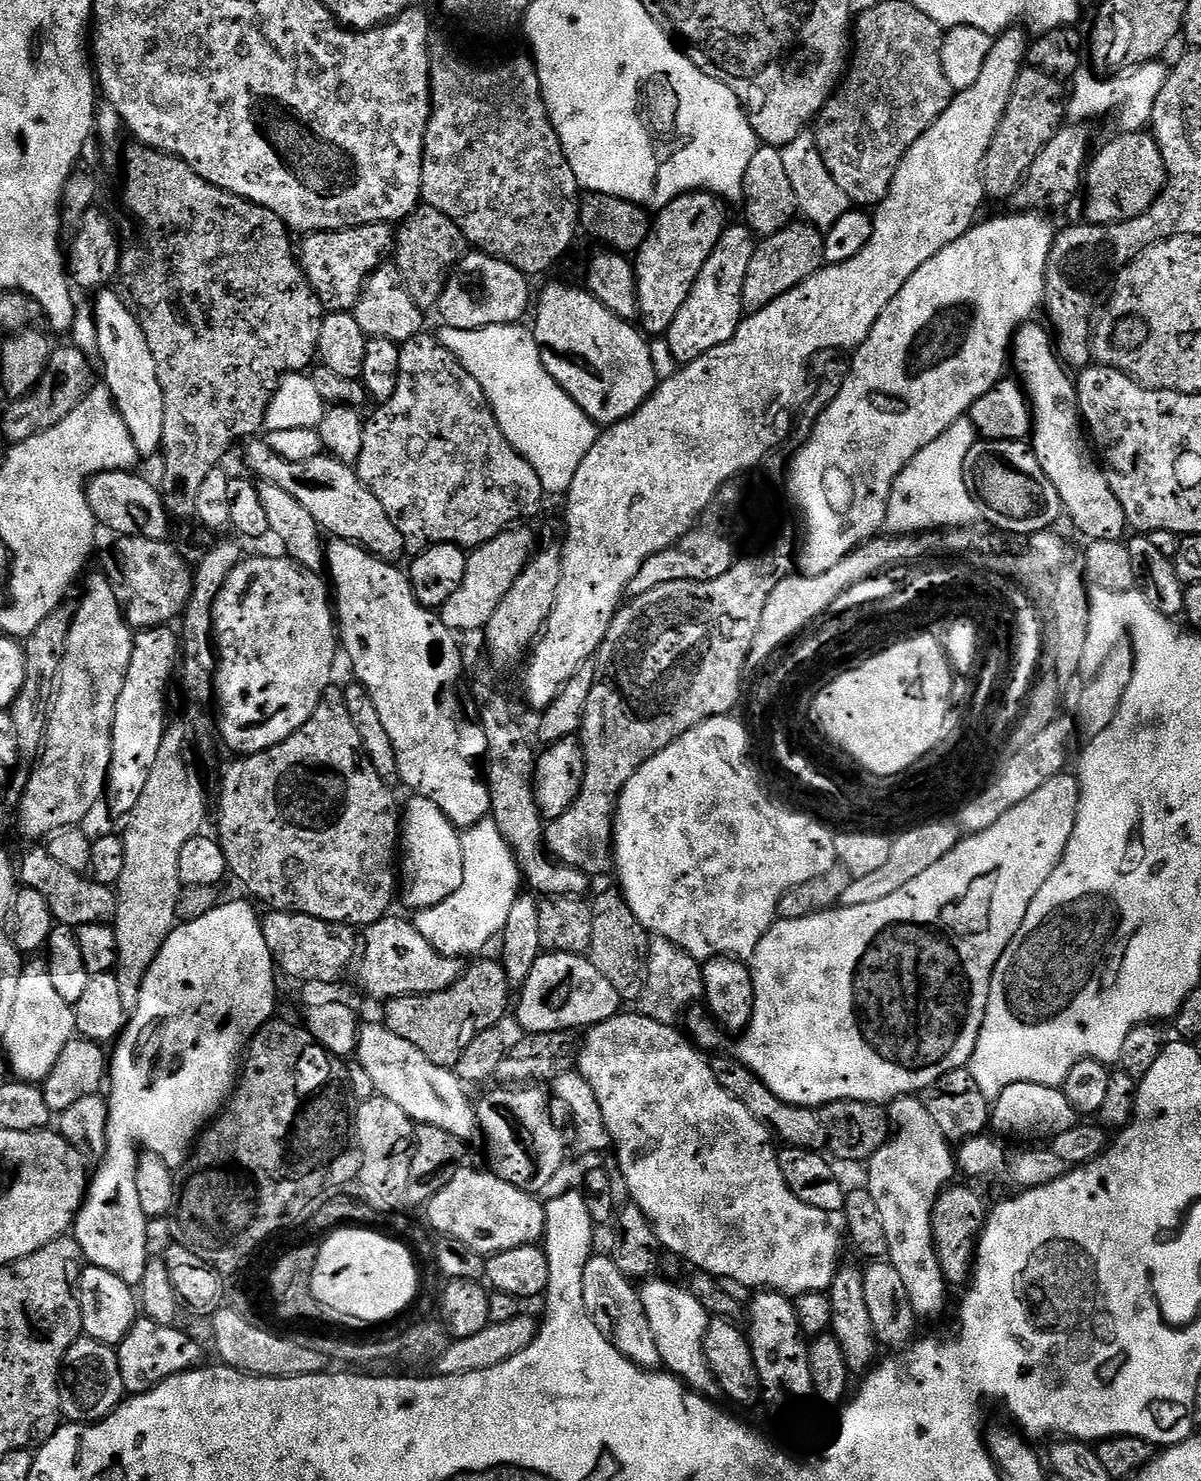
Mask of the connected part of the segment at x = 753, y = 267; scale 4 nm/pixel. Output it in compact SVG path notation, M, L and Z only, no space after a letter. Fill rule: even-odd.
M793 222L786 225L778 234L763 237L757 243L754 258L750 258L750 270L746 270L746 282L742 286L742 298L744 307L749 313L762 310L774 302L774 298L782 298L794 286L806 282L818 269L825 267L824 263L824 232L817 228L816 225L809 222Z

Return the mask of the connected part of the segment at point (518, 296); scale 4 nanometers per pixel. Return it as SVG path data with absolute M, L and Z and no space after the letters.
M491 254L476 255L480 256L469 255L463 261L464 268L457 267L448 278L448 285L444 287L438 301L440 312L444 315L443 323L458 330L478 330L523 321L527 312L529 315L534 300L534 288L532 292L528 285L531 284L529 277L508 260L501 260Z

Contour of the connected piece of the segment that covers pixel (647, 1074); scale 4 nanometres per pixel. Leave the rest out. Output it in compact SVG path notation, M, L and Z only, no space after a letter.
M624 1010L624 1011L621 1011L621 1012L620 1012L620 1013L619 1013L619 1014L618 1014L618 1015L616 1015L616 1016L615 1016L615 1017L614 1017L614 1018L610 1018L610 1019L609 1019L609 1020L607 1020L607 1021L606 1021L606 1022L602 1022L602 1023L601 1023L601 1024L594 1024L594 1025L592 1025L592 1027L591 1027L591 1028L589 1028L589 1029L587 1029L587 1032L586 1032L586 1035L585 1035L585 1036L588 1036L588 1037L586 1037L586 1038L585 1038L585 1040L584 1040L584 1044L583 1044L583 1040L582 1040L582 1047L581 1047L581 1048L580 1048L580 1049L579 1049L579 1052L578 1052L578 1071L579 1071L579 1073L580 1073L580 1075L581 1075L581 1076L584 1076L584 1077L585 1077L585 1078L586 1078L586 1082L590 1082L590 1086L591 1086L591 1087L592 1087L592 1089L593 1089L593 1090L594 1090L594 1094L598 1094L598 1106L602 1106L602 1114L603 1114L603 1115L604 1115L604 1121L605 1121L605 1122L606 1122L606 1130L607 1130L607 1131L608 1131L608 1133L609 1133L609 1134L610 1134L610 1138L611 1138L611 1139L612 1139L612 1142L611 1142L611 1147L612 1147L612 1148L613 1148L613 1149L614 1149L614 1152L615 1152L615 1148L616 1148L616 1156L617 1156L617 1158L618 1158L618 1159L620 1159L620 1173L619 1173L619 1175L620 1175L620 1176L621 1176L621 1177L622 1177L622 1178L623 1178L623 1179L624 1179L624 1180L625 1180L625 1181L626 1181L626 1182L627 1182L627 1183L628 1183L628 1189L629 1189L629 1190L630 1190L630 1194L631 1194L631 1195L632 1195L632 1198L631 1198L631 1203L634 1203L634 1204L636 1204L636 1205L638 1205L638 1207L639 1207L639 1208L640 1208L640 1209L641 1209L641 1210L642 1210L642 1211L643 1211L643 1212L644 1212L644 1213L645 1213L645 1214L646 1214L646 1216L647 1216L647 1217L648 1217L648 1218L650 1218L650 1220L651 1220L651 1222L652 1222L652 1225L653 1225L653 1226L654 1226L654 1230L655 1230L655 1231L656 1231L656 1233L657 1233L657 1234L658 1234L658 1238L659 1238L659 1239L660 1239L660 1247L661 1247L661 1249L664 1249L664 1250L667 1250L667 1251L668 1251L668 1252L669 1252L669 1253L671 1253L671 1255L674 1255L674 1256L679 1256L679 1257L680 1257L680 1259L681 1259L681 1261L684 1261L684 1262L687 1262L687 1263L688 1263L688 1260L689 1260L689 1262L690 1262L690 1263L692 1263L692 1264L693 1264L693 1266L694 1266L694 1267L693 1267L693 1269L696 1269L696 1270L699 1270L699 1271L702 1271L702 1272L708 1272L708 1273L710 1273L710 1275L711 1275L711 1276L714 1276L714 1277L717 1277L717 1278L723 1278L723 1279L724 1279L724 1280L725 1280L725 1281L728 1281L728 1280L733 1280L733 1282L734 1282L734 1283L736 1283L736 1284L741 1284L741 1286L742 1286L742 1287L744 1287L744 1288L752 1288L752 1289L751 1289L751 1290L779 1290L779 1291L781 1291L781 1292L783 1292L783 1293L785 1293L785 1294L799 1294L799 1293L801 1293L801 1292L822 1292L822 1291L825 1291L825 1290L828 1290L828 1289L831 1289L831 1287L832 1287L832 1280L833 1280L833 1279L835 1279L835 1277L836 1277L836 1273L837 1273L837 1272L839 1272L839 1271L840 1271L840 1269L841 1269L841 1267L842 1267L842 1261L840 1261L840 1247L842 1247L842 1246L843 1246L843 1244L844 1244L844 1242L845 1242L845 1244L846 1244L846 1240L845 1240L845 1237L844 1237L844 1236L843 1236L843 1235L842 1235L842 1232L841 1232L841 1236L842 1236L842 1237L840 1237L840 1232L839 1232L839 1230L838 1230L838 1229L836 1229L836 1224L835 1224L835 1222L834 1222L834 1221L832 1221L832 1220L835 1220L835 1219L833 1219L833 1217L832 1217L832 1216L831 1216L831 1215L829 1215L829 1213L826 1213L826 1212L823 1212L823 1211L822 1211L822 1210L818 1210L818 1209L817 1209L817 1208L815 1208L815 1207L814 1207L814 1206L810 1206L810 1205L809 1205L809 1204L807 1204L807 1203L806 1203L806 1202L802 1202L802 1198L798 1198L798 1194L797 1194L797 1193L796 1193L796 1191L795 1191L795 1190L794 1190L794 1189L793 1189L793 1188L792 1188L792 1186L791 1186L791 1183L790 1183L790 1181L789 1181L789 1179L788 1179L788 1177L787 1177L787 1176L785 1176L785 1175L784 1175L784 1166L783 1166L783 1164L781 1164L781 1163L780 1163L780 1152L779 1152L779 1151L778 1151L778 1148L775 1148L775 1146L776 1146L776 1147L777 1147L777 1145L776 1145L776 1144L775 1144L775 1143L774 1143L774 1137L773 1137L773 1135L772 1135L772 1133L771 1133L771 1132L769 1132L769 1130L768 1130L768 1127L767 1127L767 1126L765 1126L765 1124L763 1124L763 1123L762 1123L762 1122L758 1122L758 1118L754 1118L754 1114L750 1114L750 1110L746 1110L746 1106L742 1106L742 1102L738 1102L738 1098L734 1098L734 1097L733 1097L733 1096L731 1096L731 1094L729 1094L729 1093L728 1093L728 1092L727 1092L727 1091L726 1091L726 1089L724 1089L724 1087L722 1087L722 1086L721 1086L721 1084L720 1084L720 1083L719 1083L719 1082L718 1082L718 1078L717 1078L717 1077L716 1077L716 1075L715 1075L715 1074L714 1074L714 1070L713 1070L713 1069L712 1069L712 1066L711 1066L711 1063L710 1063L710 1060L709 1060L709 1057L707 1057L707 1058L706 1058L706 1057L704 1057L704 1056L707 1056L707 1055L705 1055L705 1053L704 1053L704 1052L703 1052L703 1051L701 1051L701 1049L700 1049L700 1048L699 1048L699 1047L697 1047L697 1045L696 1045L696 1044L695 1044L695 1043L693 1043L693 1041L692 1041L692 1040L691 1040L691 1039L689 1039L689 1037L688 1037L688 1036L687 1036L687 1035L685 1035L685 1033L684 1033L684 1032L683 1032L683 1031L681 1031L681 1032L682 1032L682 1033L680 1033L680 1032L679 1032L679 1030L678 1030L678 1029L676 1029L676 1028L671 1028L671 1027L674 1027L674 1026L673 1026L673 1025L672 1025L672 1024L671 1024L671 1023L668 1023L668 1022L665 1022L665 1021L663 1021L663 1020L656 1020L656 1019L655 1019L655 1018L654 1018L654 1017L650 1017L650 1016L643 1016L643 1015L641 1015L641 1014L640 1014L640 1012L639 1012L639 1011L636 1011L636 1010L633 1010L633 1012L627 1012L627 1010Z

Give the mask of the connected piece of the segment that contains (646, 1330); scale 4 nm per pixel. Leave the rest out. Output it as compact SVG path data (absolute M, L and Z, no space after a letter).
M596 1254L588 1261L582 1274L582 1294L585 1309L591 1313L597 1324L607 1329L612 1345L622 1355L649 1370L660 1364L658 1342L654 1342L654 1330L650 1330L650 1322L640 1301L637 1285L624 1276L622 1270L618 1270L611 1255Z

